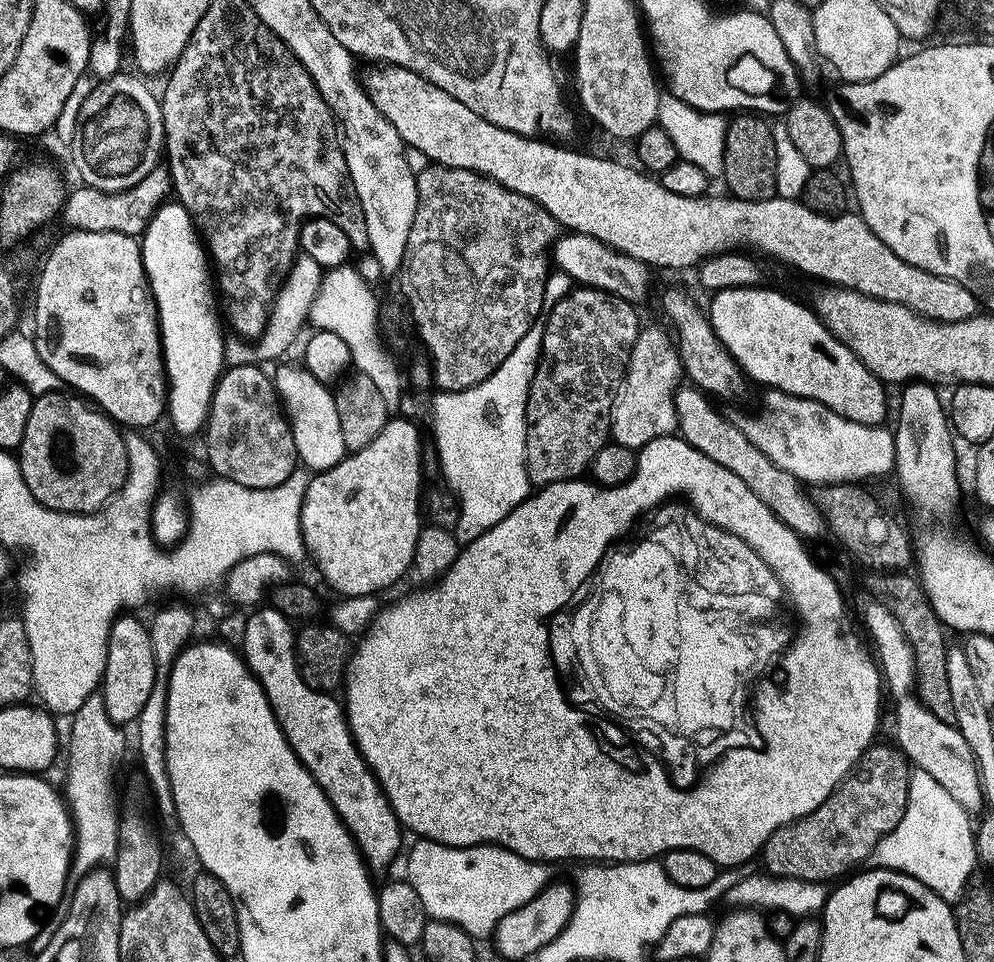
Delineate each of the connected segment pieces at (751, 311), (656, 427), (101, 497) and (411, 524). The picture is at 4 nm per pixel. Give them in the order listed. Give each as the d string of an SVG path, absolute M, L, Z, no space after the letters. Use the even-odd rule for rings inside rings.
M764 286L744 289L727 289L715 293L712 299L710 321L717 338L739 364L740 370L750 381L765 384L765 389L816 400L840 416L859 424L885 423L888 416L888 392L885 383L878 379L863 362L840 340L830 339L830 333L811 307L803 308L780 292L767 292Z
M645 327L632 351L628 373L624 376L616 404L612 407L611 443L624 446L634 453L650 446L658 438L675 436L680 431L677 392L682 388L685 369L673 333L667 328Z
M63 391L49 392L41 395L33 403L30 422L26 422L26 438L22 438L22 446L18 450L20 469L24 475L26 486L30 486L30 494L34 494L34 498L42 506L46 506L55 512L69 512L72 516L93 516L94 513L108 507L108 503L112 500L112 497L123 488L124 482L128 478L128 441L125 433L121 431L116 421L110 416L105 416L99 408L93 406L87 399L81 398L76 394L68 394L72 396L64 395Z
M400 418L389 419L386 430L366 446L366 450L351 453L338 466L331 468L329 472L322 472L313 475L308 481L308 490L304 505L302 506L302 534L304 535L304 544L308 548L308 554L311 563L316 563L320 567L320 572L324 575L324 580L339 595L344 598L353 596L376 596L384 592L387 588L392 588L401 579L407 577L411 570L412 563L415 560L415 551L418 549L418 540L422 529L420 522L420 495L424 492L424 444L420 441L420 432L408 420L396 420Z

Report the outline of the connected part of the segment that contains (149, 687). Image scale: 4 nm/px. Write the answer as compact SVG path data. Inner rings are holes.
M121 615L112 628L108 643L106 674L102 685L106 712L119 726L132 726L139 721L142 710L146 710L146 702L150 702L150 694L154 694L156 685L156 659L149 625L128 615Z

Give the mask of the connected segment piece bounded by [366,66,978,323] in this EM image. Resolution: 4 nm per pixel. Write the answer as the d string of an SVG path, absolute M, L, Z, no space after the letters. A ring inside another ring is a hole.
M391 66L381 69L381 72L372 72L366 76L368 97L374 102L374 106L378 106L378 110L382 110L386 122L390 122L394 130L398 130L405 145L413 153L421 152L428 162L441 168L477 172L488 180L498 182L506 190L522 194L545 208L559 222L561 229L594 238L607 248L613 248L615 252L626 254L653 269L695 269L713 256L753 248L754 251L761 252L764 256L773 256L774 259L781 260L816 280L825 280L825 285L846 288L870 299L901 304L938 323L966 322L978 315L977 298L970 290L966 290L966 286L935 276L926 270L918 270L918 266L910 266L910 262L902 262L902 258L898 258L898 254L890 250L890 246L886 246L886 242L882 242L882 238L878 238L878 234L874 234L874 230L870 230L870 226L859 215L830 217L814 214L799 199L777 198L766 202L745 202L735 198L682 198L678 194L670 194L670 190L666 190L659 179L645 174L639 167L627 168L626 165L615 164L612 160L599 160L596 156L583 156L580 152L567 152L564 146L495 128L490 122L486 122L486 118L474 114L470 106L462 106L458 98L450 98L446 90L438 90L438 86L422 79L418 74Z

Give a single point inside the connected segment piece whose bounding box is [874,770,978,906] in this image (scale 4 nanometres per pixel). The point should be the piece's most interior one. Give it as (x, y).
(935, 843)

